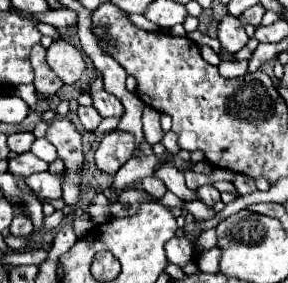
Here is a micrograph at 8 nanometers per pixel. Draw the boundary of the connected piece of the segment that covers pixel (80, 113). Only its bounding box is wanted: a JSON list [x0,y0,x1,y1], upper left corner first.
[77,105,103,131]

